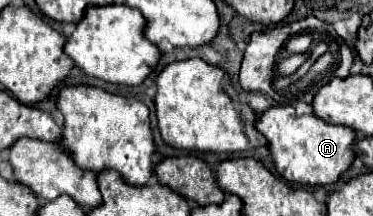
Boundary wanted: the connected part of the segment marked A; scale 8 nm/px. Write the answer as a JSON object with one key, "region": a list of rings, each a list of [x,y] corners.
{"region":[[[272,106],[258,118],[256,128],[270,142],[268,148],[272,152],[276,172],[284,180],[294,184],[304,184],[304,186],[334,184],[356,160],[354,152],[356,132],[348,130],[348,126],[328,124],[316,118],[314,114],[298,116],[294,112],[294,106]]]}

